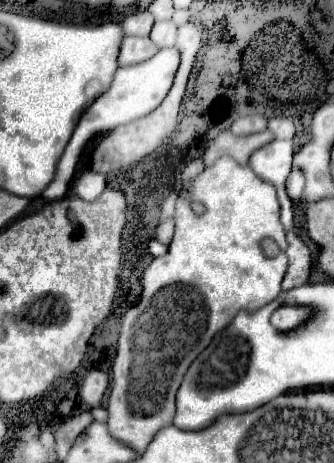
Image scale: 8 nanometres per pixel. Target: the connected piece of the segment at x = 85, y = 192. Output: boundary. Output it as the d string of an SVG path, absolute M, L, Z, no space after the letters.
M84 170L76 184L74 184L74 192L78 198L86 200L86 202L92 202L96 200L106 188L106 182L104 182L104 174L100 172L92 172L92 170Z

